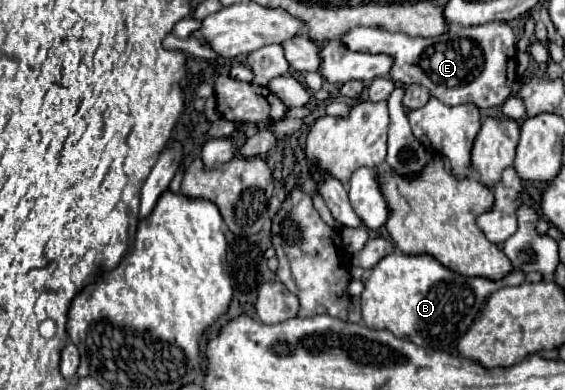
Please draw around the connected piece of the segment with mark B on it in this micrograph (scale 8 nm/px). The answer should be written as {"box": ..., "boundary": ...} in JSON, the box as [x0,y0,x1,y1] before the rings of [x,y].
{"box":[362,253,524,353],"boundary":[[[390,253],[386,255],[372,271],[362,291],[362,321],[370,329],[386,329],[394,333],[400,339],[408,339],[420,347],[454,353],[458,339],[466,333],[466,329],[472,325],[476,315],[480,313],[486,297],[506,285],[520,285],[524,281],[522,271],[514,271],[506,275],[502,281],[490,281],[482,277],[464,277],[458,275],[446,267],[442,267],[434,257],[430,255],[402,255],[402,253]]]}

